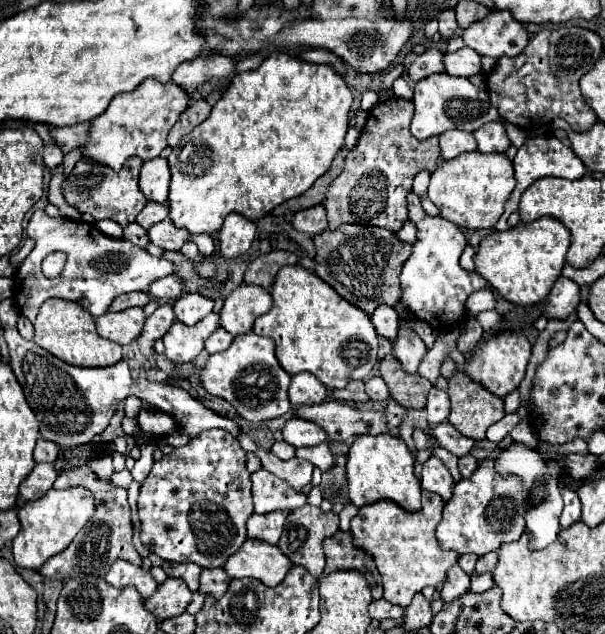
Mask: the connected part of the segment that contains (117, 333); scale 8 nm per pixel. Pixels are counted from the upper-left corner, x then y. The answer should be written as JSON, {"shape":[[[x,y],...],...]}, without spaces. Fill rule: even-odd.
{"shape":[[[131,307],[119,313],[105,313],[95,319],[97,333],[119,345],[133,343],[145,323],[145,313],[141,307]]]}

